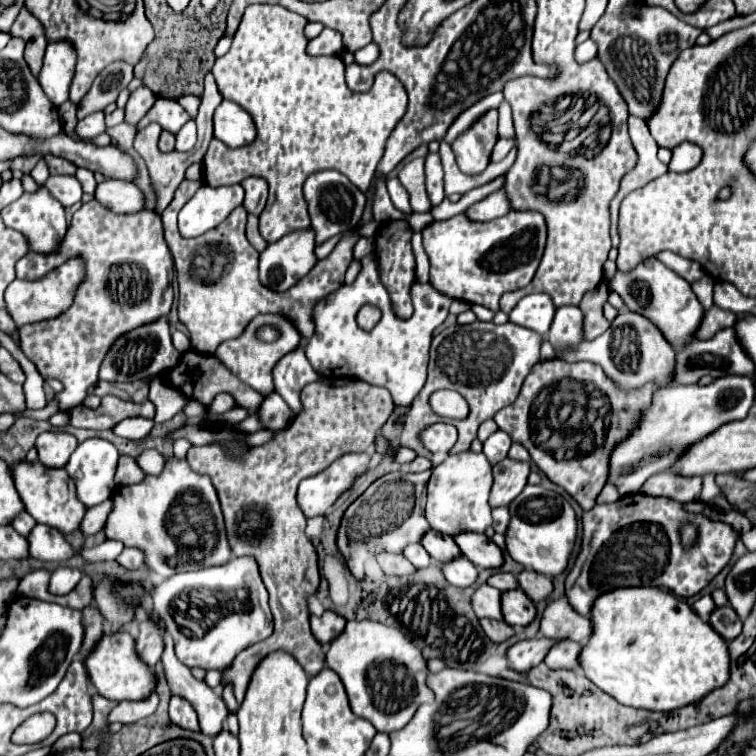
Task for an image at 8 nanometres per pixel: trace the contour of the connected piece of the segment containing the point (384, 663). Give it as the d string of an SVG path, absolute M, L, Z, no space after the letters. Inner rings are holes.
M347 621L343 637L327 647L325 663L341 677L353 713L371 721L381 733L403 729L419 705L435 699L435 693L427 687L429 667L421 651L399 629L379 621Z

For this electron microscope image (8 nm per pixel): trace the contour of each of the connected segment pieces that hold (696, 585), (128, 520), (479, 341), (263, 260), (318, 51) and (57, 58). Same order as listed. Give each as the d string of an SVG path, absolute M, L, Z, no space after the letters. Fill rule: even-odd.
M645 493L625 495L615 503L595 505L593 509L583 513L581 521L583 521L583 545L573 569L565 579L565 595L571 607L583 617L591 617L591 607L597 597L617 587L641 587L641 585L667 587L669 591L683 597L699 593L731 561L739 537L739 533L723 521L715 521L703 513L689 513L685 511L683 503L673 501L669 497L651 497ZM687 523L697 525L697 539L691 547L683 547L681 543L681 527Z
M175 457L165 463L165 469L159 477L147 475L145 481L141 483L115 489L113 511L105 523L105 533L107 533L107 539L123 541L125 547L143 549L145 565L163 579L185 571L199 571L213 565L225 565L233 555L229 547L219 499L209 477L193 473L185 459L175 459Z
M475 321L471 325L453 325L443 329L439 335L433 337L431 343L431 359L429 359L429 373L425 387L419 391L419 395L415 397L407 413L401 417L401 421L395 423L401 427L401 445L413 449L421 457L429 457L429 451L423 449L423 445L419 443L417 433L419 429L435 421L447 421L453 423L459 431L459 441L449 451L449 455L469 451L471 441L477 437L479 425L517 399L523 379L527 377L531 367L539 361L541 341L543 337L513 323L495 325L495 323ZM437 389L459 391L469 403L469 415L465 419L445 419L433 413L429 407L429 395Z
M311 229L295 231L269 243L259 255L259 281L277 293L291 289L315 265Z
M323 29L319 37L309 41L311 55L341 55L345 51L343 47L343 35L335 29Z
M67 41L49 43L43 69L39 73L39 83L55 107L69 99L69 85L75 75L75 63L77 53L71 43Z

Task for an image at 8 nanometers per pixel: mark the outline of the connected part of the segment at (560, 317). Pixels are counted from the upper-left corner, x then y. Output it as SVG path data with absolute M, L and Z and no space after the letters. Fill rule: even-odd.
M559 307L555 313L555 321L549 329L547 341L555 349L555 357L559 359L561 353L569 347L577 347L579 343L585 341L585 331L583 331L583 311L579 307Z

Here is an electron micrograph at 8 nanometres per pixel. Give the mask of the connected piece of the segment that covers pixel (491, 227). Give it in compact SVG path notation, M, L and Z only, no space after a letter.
M515 211L487 223L471 221L465 213L459 213L445 221L433 221L423 229L423 247L431 261L429 283L453 299L461 299L471 305L477 303L487 309L499 311L499 297L503 293L523 289L533 279L545 251L545 241L547 241L547 223L545 217L537 211Z

